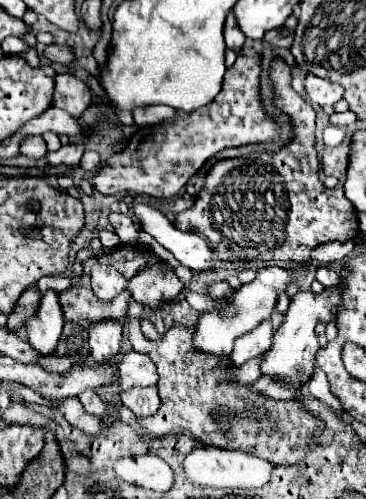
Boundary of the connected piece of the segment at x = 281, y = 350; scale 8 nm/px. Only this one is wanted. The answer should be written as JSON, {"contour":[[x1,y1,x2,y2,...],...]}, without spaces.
{"contour":[[337,270,337,274,339,274,339,284,325,288,321,294,297,292,291,298,291,304,289,304,289,310,283,318,283,324,275,332,273,346,265,352,265,360,261,362,263,374,275,376,275,378,285,378,295,386,299,386,311,378,313,368,315,368,315,354,319,350,319,340,317,340,313,328,317,326,317,322,323,322,325,318,335,318,337,308,343,302,345,274,343,274,343,270]]}

